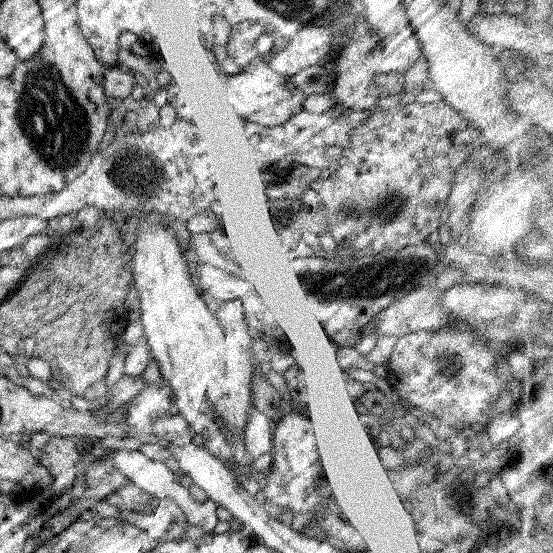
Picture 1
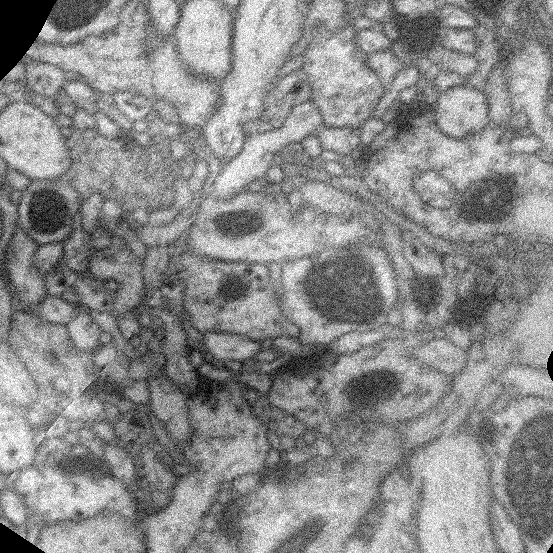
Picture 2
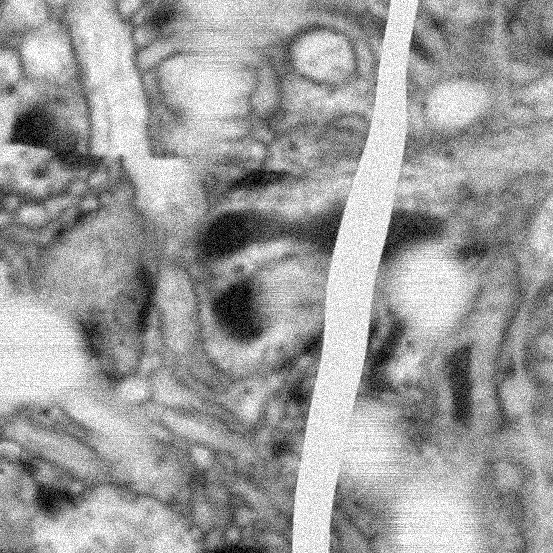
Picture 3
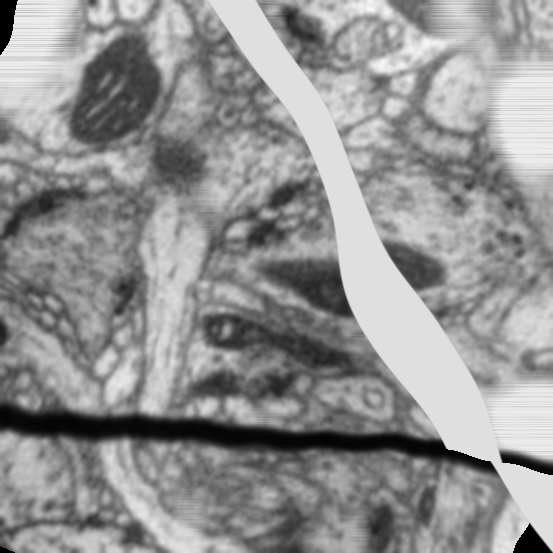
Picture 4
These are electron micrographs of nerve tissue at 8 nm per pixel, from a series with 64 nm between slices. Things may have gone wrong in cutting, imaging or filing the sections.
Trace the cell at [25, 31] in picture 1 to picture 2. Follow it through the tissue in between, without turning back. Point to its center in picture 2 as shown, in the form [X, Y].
[203, 33]

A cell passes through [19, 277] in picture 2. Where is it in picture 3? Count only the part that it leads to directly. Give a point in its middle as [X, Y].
[82, 407]

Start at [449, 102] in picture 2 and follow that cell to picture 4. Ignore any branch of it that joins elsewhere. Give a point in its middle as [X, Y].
[457, 95]

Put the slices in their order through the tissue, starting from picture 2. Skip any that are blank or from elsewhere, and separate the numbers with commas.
2, 3, 4, 1

